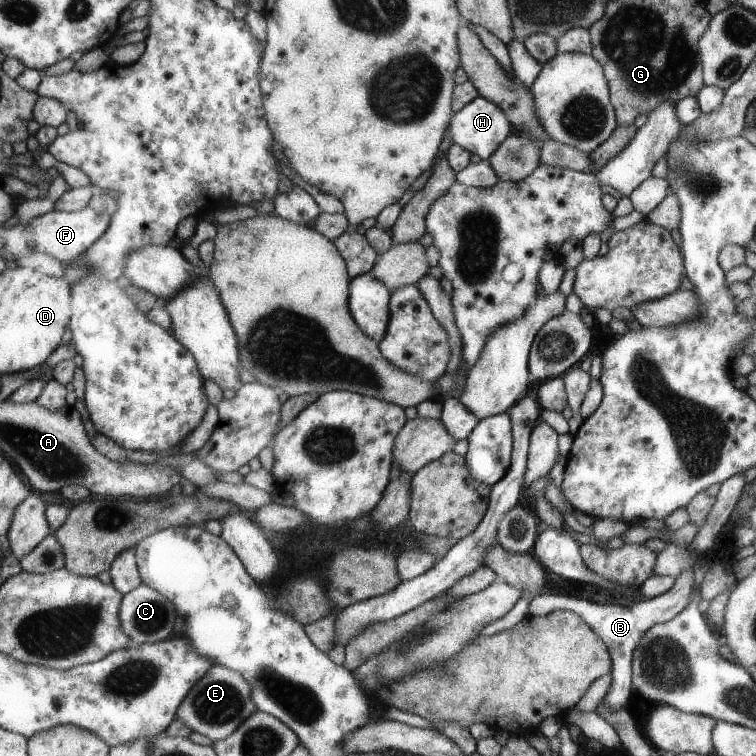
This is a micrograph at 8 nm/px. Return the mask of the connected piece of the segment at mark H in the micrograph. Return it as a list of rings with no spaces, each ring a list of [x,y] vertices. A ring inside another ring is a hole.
[[[479,95],[453,114],[448,129],[452,143],[467,150],[470,154],[477,154],[480,159],[489,158],[508,134],[515,131],[504,112],[494,102]]]

